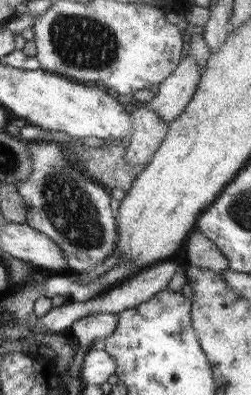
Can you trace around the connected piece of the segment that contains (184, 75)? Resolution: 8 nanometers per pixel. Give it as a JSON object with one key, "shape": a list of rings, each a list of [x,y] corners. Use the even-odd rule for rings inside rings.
{"shape":[[[188,53],[181,58],[176,71],[158,85],[154,98],[147,103],[148,109],[158,114],[164,124],[172,124],[192,100],[201,73],[198,62]]]}

